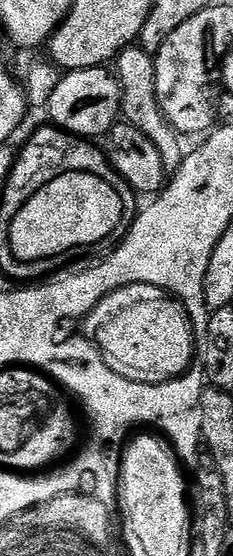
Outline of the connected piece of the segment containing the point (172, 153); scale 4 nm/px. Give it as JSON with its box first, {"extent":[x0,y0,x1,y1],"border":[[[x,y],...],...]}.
{"extent":[114,45,185,173],"border":[[[133,45],[120,52],[114,60],[114,74],[120,82],[122,119],[123,122],[134,125],[134,129],[146,133],[146,137],[150,137],[150,141],[158,145],[158,153],[162,153],[165,172],[174,173],[184,164],[185,140],[168,124],[164,110],[160,108],[156,92],[156,60],[151,54],[147,55],[143,49],[145,50],[143,46]]]}

